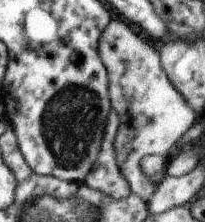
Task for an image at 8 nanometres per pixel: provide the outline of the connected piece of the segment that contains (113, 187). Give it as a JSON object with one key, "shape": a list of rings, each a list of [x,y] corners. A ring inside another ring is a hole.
{"shape":[[[109,111],[107,123],[103,127],[97,159],[82,183],[89,185],[89,189],[97,190],[119,201],[119,199],[125,199],[131,191],[123,179],[122,171],[119,171],[119,167],[115,165],[115,151],[113,151],[115,133],[117,133],[117,115],[115,111]]]}

